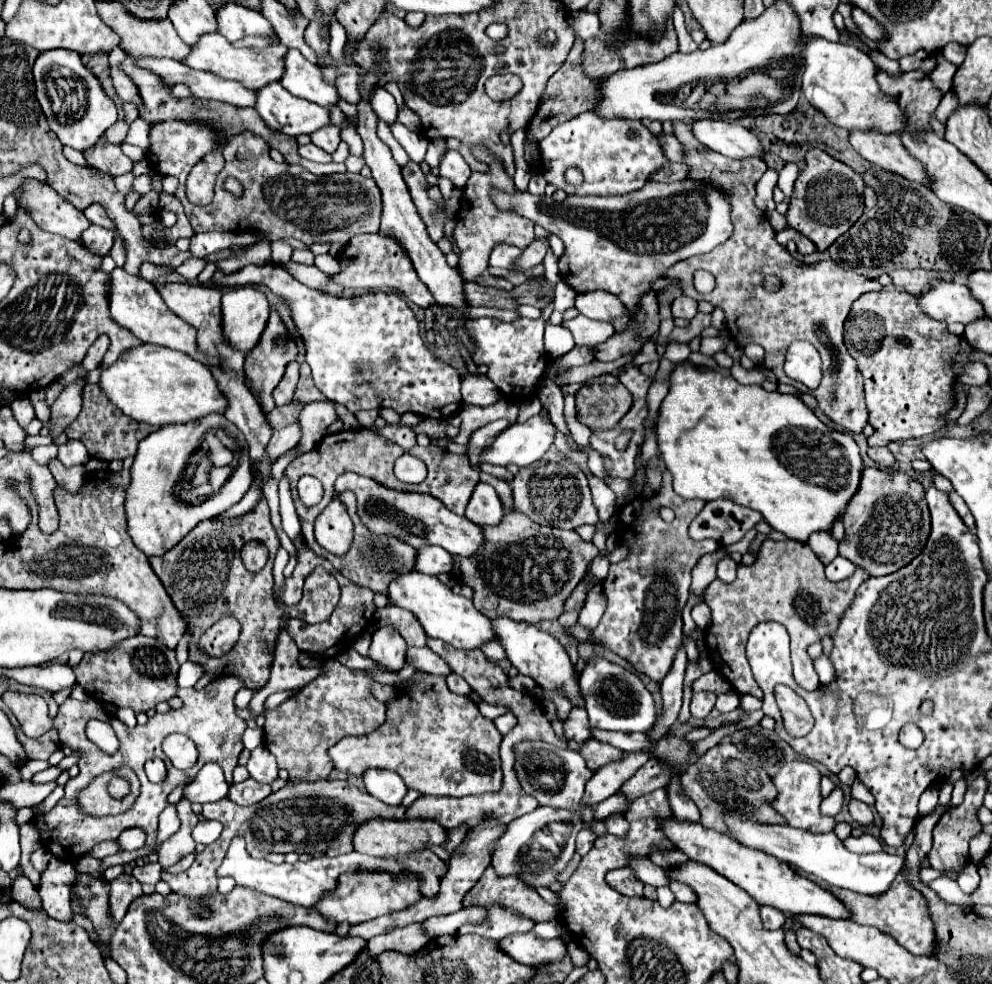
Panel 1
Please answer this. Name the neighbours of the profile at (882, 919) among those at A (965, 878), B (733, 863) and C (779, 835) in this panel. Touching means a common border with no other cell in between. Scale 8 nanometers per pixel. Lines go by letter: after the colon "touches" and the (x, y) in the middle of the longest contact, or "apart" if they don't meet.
A: apart
B: touches (834, 895)
C: touches (858, 892)

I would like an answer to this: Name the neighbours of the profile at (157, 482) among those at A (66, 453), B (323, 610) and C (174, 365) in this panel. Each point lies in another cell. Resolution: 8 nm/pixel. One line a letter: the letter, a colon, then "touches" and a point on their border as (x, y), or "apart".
A: apart
B: touches (183, 537)
C: touches (191, 421)

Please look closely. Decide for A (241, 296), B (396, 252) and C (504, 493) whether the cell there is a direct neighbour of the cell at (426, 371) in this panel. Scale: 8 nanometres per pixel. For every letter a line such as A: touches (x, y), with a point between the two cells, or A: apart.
A: touches (245, 285)
B: touches (390, 291)
C: apart

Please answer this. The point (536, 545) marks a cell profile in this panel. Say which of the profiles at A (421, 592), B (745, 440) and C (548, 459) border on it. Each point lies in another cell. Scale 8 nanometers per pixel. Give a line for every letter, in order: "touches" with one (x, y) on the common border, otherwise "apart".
A: touches (479, 610)
B: apart
C: touches (542, 524)

